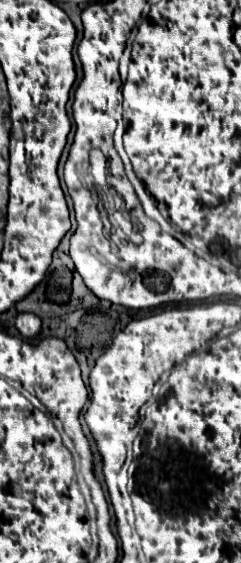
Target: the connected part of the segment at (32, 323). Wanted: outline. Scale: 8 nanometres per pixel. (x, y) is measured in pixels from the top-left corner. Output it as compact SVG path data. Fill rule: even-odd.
M22 312L16 316L16 328L20 330L22 336L30 338L30 336L36 336L40 332L40 318L32 312Z

